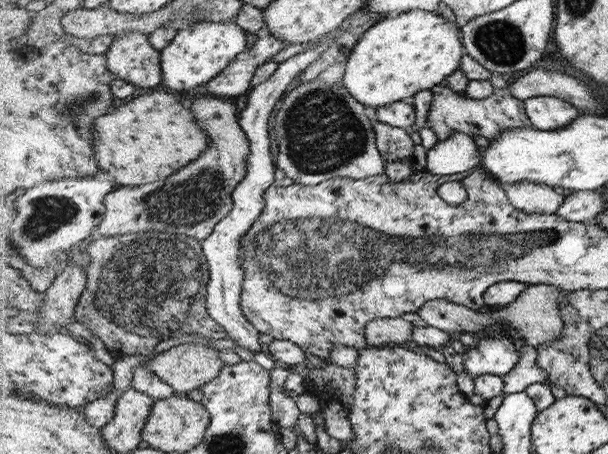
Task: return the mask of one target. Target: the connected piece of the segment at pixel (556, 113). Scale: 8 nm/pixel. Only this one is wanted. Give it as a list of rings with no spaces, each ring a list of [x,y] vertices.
[[[538,95],[527,98],[525,105],[529,119],[533,120],[531,126],[535,129],[558,130],[568,126],[578,116],[573,104],[558,97]]]

